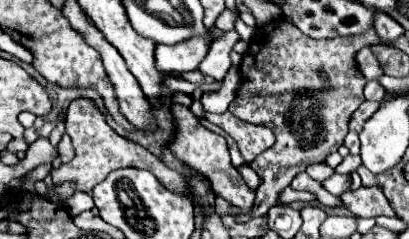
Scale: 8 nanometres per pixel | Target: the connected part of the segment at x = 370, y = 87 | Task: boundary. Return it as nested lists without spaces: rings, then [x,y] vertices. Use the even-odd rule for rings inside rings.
[[[371,80],[366,83],[364,88],[364,96],[366,100],[379,101],[386,94],[385,89],[377,82],[377,80]]]

